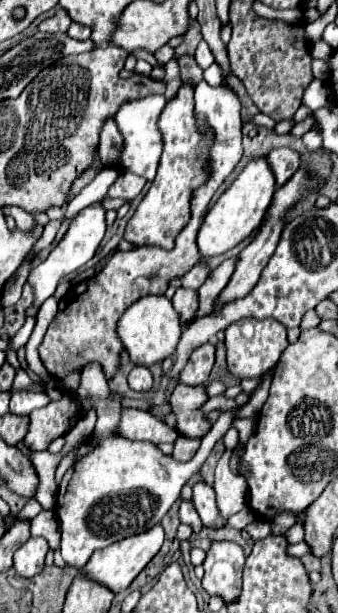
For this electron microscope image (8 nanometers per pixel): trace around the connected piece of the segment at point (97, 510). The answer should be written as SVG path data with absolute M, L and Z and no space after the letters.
M87 363L83 367L83 377L81 377L81 385L77 391L93 391L97 395L97 425L95 425L95 431L93 431L93 437L95 437L95 443L93 447L89 449L87 455L79 457L71 467L69 471L65 473L65 481L61 481L61 487L59 487L59 493L57 493L57 505L55 505L55 513L57 513L57 519L59 519L59 525L61 525L61 555L63 555L63 561L67 565L73 565L77 569L81 569L91 553L95 549L103 549L111 543L117 543L125 537L131 537L131 535L139 535L139 533L145 533L149 531L151 527L159 525L161 519L165 517L165 513L171 509L171 505L179 499L179 493L181 493L181 487L195 475L199 473L201 465L205 463L205 459L209 457L209 453L213 451L215 443L219 439L223 439L223 435L227 433L227 429L231 427L231 421L233 417L237 415L239 407L235 409L229 409L229 411L223 411L217 419L217 423L211 427L209 435L205 435L201 439L201 447L199 451L195 453L195 457L187 463L181 463L177 461L175 457L171 455L165 455L155 443L151 441L131 441L127 437L123 437L117 427L119 427L119 403L115 401L109 401L109 387L107 387L107 379L105 379L105 373L103 373L103 367L99 363Z

